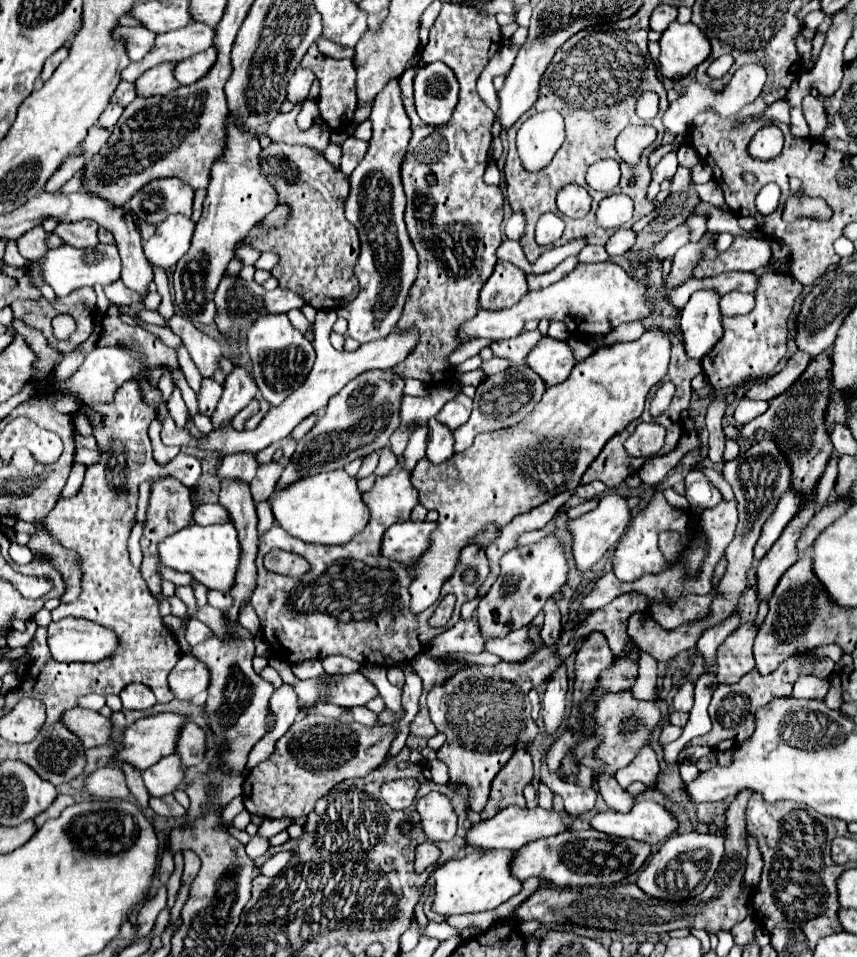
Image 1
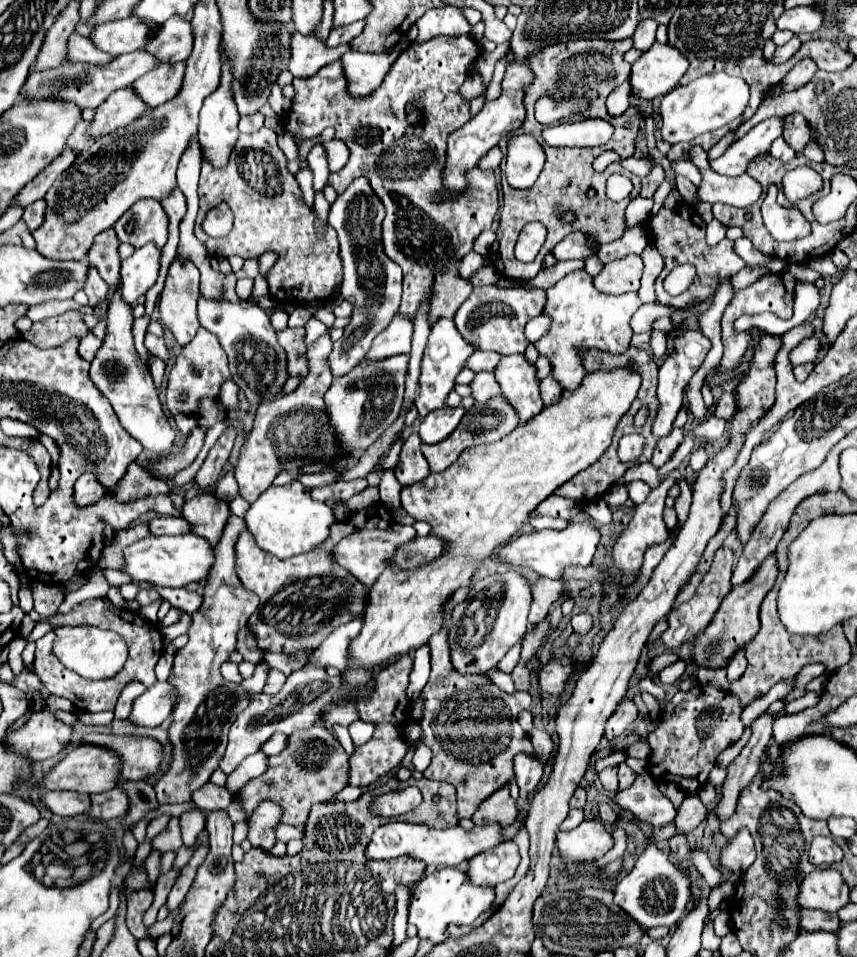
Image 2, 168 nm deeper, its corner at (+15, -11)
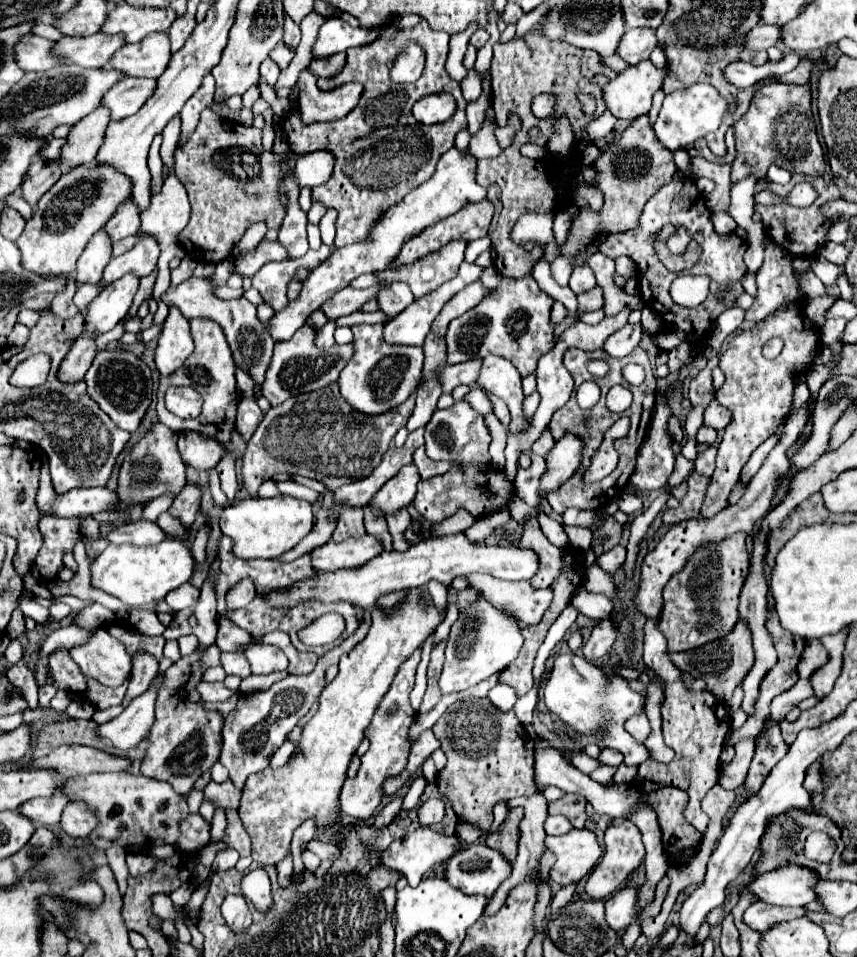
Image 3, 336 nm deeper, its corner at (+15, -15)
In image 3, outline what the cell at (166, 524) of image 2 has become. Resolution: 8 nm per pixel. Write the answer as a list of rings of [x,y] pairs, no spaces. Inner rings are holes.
[[[130,521],[118,525],[110,535],[110,543],[134,543],[134,545],[152,545],[152,543],[162,543],[170,535],[160,529],[152,521]]]

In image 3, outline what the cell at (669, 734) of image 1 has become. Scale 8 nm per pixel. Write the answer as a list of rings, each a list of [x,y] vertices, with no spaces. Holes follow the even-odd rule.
[[[602,749],[600,753],[602,763],[606,765],[620,765],[624,761],[624,755],[620,755],[620,751],[612,751],[612,749]]]

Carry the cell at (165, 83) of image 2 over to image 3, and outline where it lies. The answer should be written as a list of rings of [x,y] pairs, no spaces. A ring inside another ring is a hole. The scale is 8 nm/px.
[[[124,77],[102,97],[102,105],[110,109],[112,121],[120,121],[134,115],[144,105],[144,99],[152,95],[152,87],[156,87],[156,79]]]

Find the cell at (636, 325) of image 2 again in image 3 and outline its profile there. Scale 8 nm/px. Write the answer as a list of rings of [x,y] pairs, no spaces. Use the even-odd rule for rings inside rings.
[[[628,323],[626,327],[622,327],[620,331],[616,331],[612,337],[608,337],[606,345],[604,345],[604,351],[610,355],[610,357],[626,357],[638,343],[640,343],[640,337],[642,337],[642,325],[636,323]]]

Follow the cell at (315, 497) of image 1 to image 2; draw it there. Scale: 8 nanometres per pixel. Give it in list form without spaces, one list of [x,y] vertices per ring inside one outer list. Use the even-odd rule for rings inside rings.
[[[290,481],[282,487],[268,487],[268,491],[264,491],[244,515],[246,529],[254,535],[256,545],[266,553],[276,555],[278,559],[300,555],[316,547],[316,543],[322,543],[328,537],[332,521],[332,509],[326,503],[314,501],[310,497],[310,491],[298,481]]]

